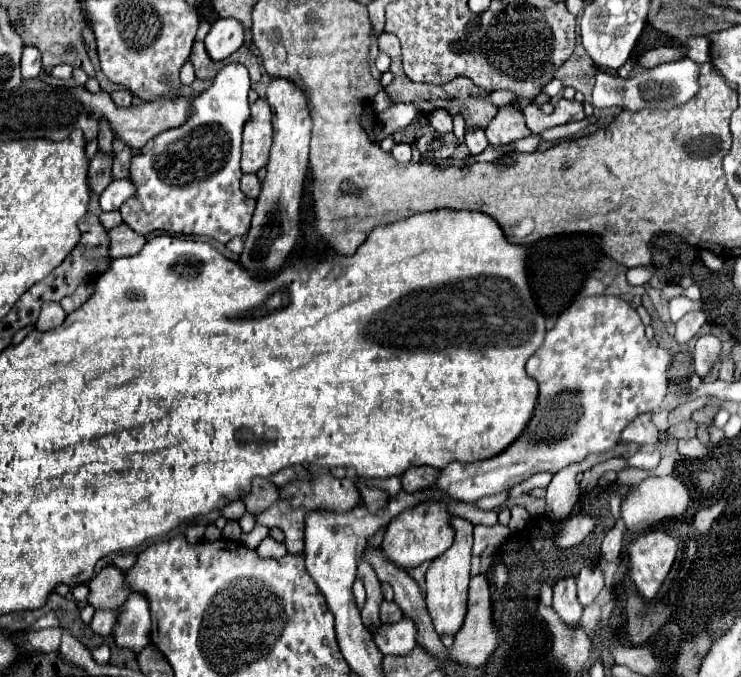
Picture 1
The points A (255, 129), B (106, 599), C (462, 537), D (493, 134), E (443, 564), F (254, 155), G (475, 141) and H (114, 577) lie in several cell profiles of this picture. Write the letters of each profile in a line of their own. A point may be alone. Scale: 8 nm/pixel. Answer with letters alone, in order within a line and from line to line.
A F
B H
C E
D
G

